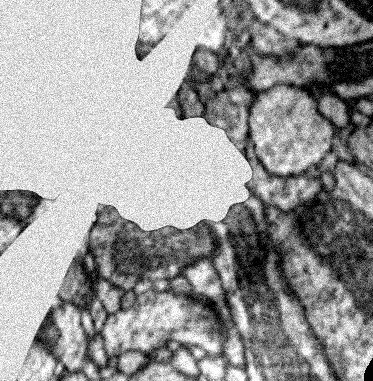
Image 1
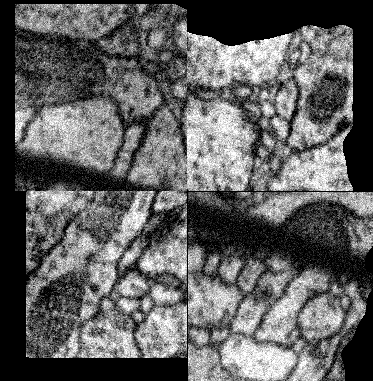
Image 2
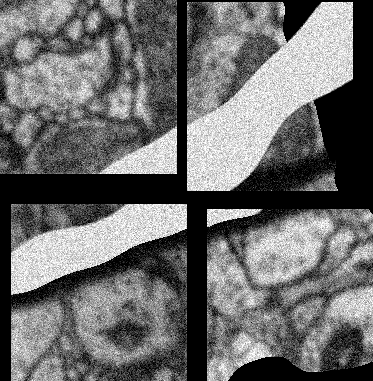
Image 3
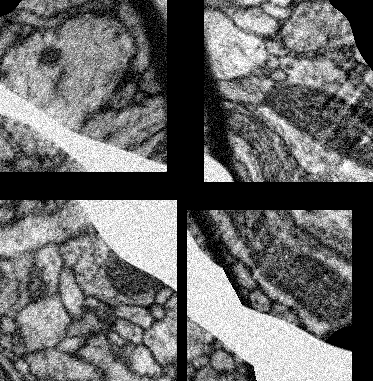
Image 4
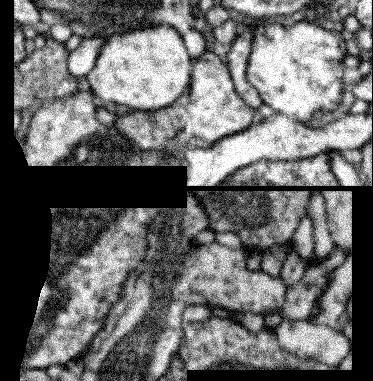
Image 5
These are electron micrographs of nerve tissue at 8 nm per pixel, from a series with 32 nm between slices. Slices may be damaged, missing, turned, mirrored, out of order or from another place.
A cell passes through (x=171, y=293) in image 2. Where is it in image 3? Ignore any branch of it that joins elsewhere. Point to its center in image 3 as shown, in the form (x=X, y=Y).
(x=72, y=32)

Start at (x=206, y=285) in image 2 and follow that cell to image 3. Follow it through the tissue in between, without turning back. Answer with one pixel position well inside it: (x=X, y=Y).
(x=62, y=82)

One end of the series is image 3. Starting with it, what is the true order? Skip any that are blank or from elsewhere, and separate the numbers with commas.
3, 1, 4, 5, 2

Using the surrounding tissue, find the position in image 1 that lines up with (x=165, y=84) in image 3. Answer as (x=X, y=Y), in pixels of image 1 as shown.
(x=262, y=293)

